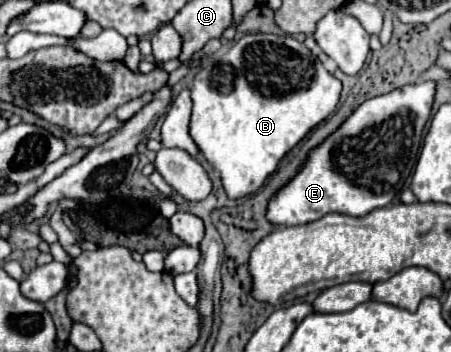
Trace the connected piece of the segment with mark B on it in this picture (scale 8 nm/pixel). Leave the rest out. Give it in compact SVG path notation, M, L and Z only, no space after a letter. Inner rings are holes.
M250 33L236 41L224 55L204 63L200 73L194 77L190 91L194 101L190 135L206 161L220 171L226 195L230 199L242 199L262 189L266 179L278 169L282 157L292 151L318 123L336 111L342 83L332 77L318 57L314 57L308 47L294 37Z

